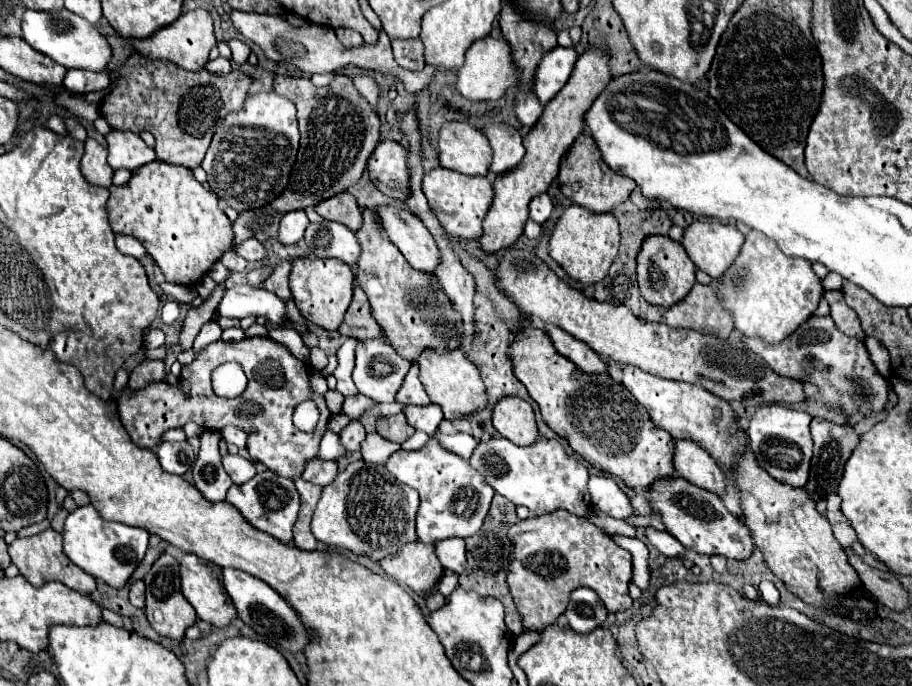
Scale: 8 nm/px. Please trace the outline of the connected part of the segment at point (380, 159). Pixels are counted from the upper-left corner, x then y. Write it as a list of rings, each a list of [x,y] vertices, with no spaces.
[[[382,141],[368,161],[368,171],[378,191],[392,199],[406,201],[410,195],[408,149],[396,141]]]

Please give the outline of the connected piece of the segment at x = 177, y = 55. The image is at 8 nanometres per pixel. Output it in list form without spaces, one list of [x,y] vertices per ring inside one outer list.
[[[194,9],[194,11],[188,11],[188,13],[182,13],[178,17],[178,21],[174,21],[168,27],[162,27],[160,31],[152,33],[150,37],[128,39],[128,43],[132,45],[134,51],[138,51],[140,55],[144,55],[152,61],[170,61],[170,63],[174,63],[174,65],[178,65],[186,71],[198,71],[206,65],[208,53],[216,45],[214,21],[212,21],[212,15],[206,9]]]

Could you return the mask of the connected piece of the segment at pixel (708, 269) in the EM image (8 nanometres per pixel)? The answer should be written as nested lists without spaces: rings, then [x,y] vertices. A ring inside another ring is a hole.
[[[694,221],[686,231],[682,245],[698,269],[720,281],[724,271],[730,269],[744,245],[744,235],[728,223],[720,221]]]

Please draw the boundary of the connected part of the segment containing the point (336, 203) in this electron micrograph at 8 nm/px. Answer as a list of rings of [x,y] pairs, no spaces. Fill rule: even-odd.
[[[342,191],[342,193],[338,193],[338,195],[334,195],[334,197],[318,203],[314,207],[314,211],[322,219],[330,219],[330,221],[344,223],[352,231],[358,231],[360,225],[362,225],[360,207],[358,207],[356,199],[348,191]]]

